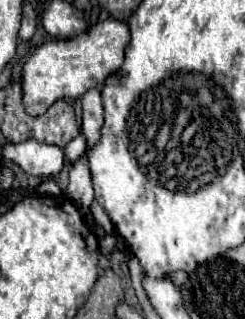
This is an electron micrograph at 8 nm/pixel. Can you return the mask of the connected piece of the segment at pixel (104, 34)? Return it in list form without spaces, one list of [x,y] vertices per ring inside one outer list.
[[[107,19],[75,37],[53,39],[39,45],[25,61],[21,73],[25,113],[31,117],[39,117],[59,99],[79,99],[85,91],[103,87],[103,81],[121,67],[127,43],[129,29],[125,21]]]

